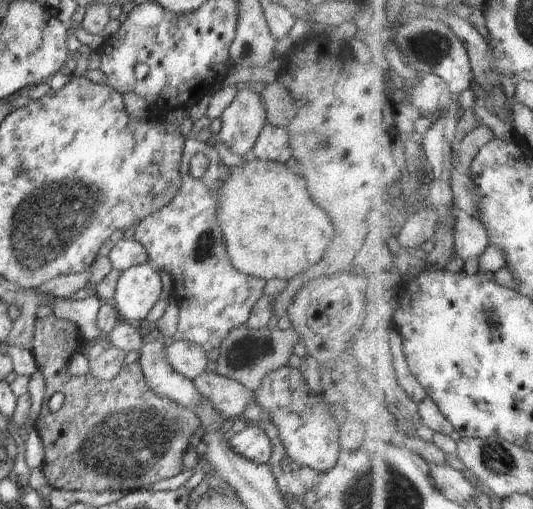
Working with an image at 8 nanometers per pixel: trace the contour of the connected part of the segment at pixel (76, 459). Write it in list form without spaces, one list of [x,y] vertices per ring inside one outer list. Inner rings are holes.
[[[54,314],[37,318],[33,329],[31,354],[38,370],[42,371],[46,383],[46,397],[36,420],[35,430],[45,447],[45,458],[41,470],[52,489],[64,491],[105,492],[106,489],[122,491],[148,488],[150,482],[170,479],[182,472],[183,455],[191,447],[190,438],[201,424],[196,412],[179,406],[175,401],[156,395],[148,387],[138,361],[124,365],[120,373],[110,381],[100,381],[88,373],[72,376],[67,368],[74,353],[80,352],[84,340],[80,330],[72,323]],[[61,393],[64,396],[62,408],[57,412],[49,410],[49,396]]]

